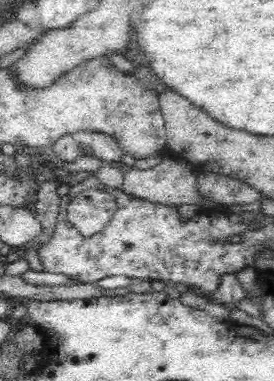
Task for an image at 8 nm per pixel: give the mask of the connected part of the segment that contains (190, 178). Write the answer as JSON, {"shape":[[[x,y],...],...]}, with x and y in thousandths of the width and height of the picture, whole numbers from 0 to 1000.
{"shape":[[[599,409],[599,420],[588,420],[584,428],[558,441],[533,446],[515,446],[489,436],[467,441],[467,451],[449,462],[442,496],[460,514],[489,525],[529,525],[555,535],[588,535],[591,541],[620,543],[672,541],[672,535],[726,535],[745,543],[803,549],[796,535],[748,530],[748,525],[734,525],[734,514],[719,512],[712,462],[701,457],[693,436],[682,436],[679,428],[664,436],[664,430],[650,430],[642,420],[628,420],[628,415],[613,415],[613,409]]]}

